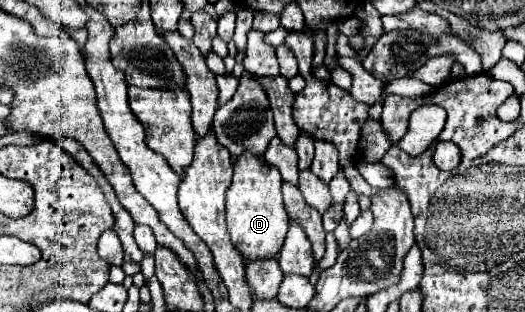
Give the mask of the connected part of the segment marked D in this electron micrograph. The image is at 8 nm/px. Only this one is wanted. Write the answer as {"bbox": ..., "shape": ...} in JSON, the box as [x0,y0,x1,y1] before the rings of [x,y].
{"bbox":[227,156,289,260],"shape":[[[241,156],[235,162],[233,182],[227,190],[227,230],[231,242],[237,246],[241,256],[249,260],[275,258],[283,248],[285,234],[289,230],[289,216],[283,208],[281,198],[281,174],[275,168],[269,168],[257,156]]]}

